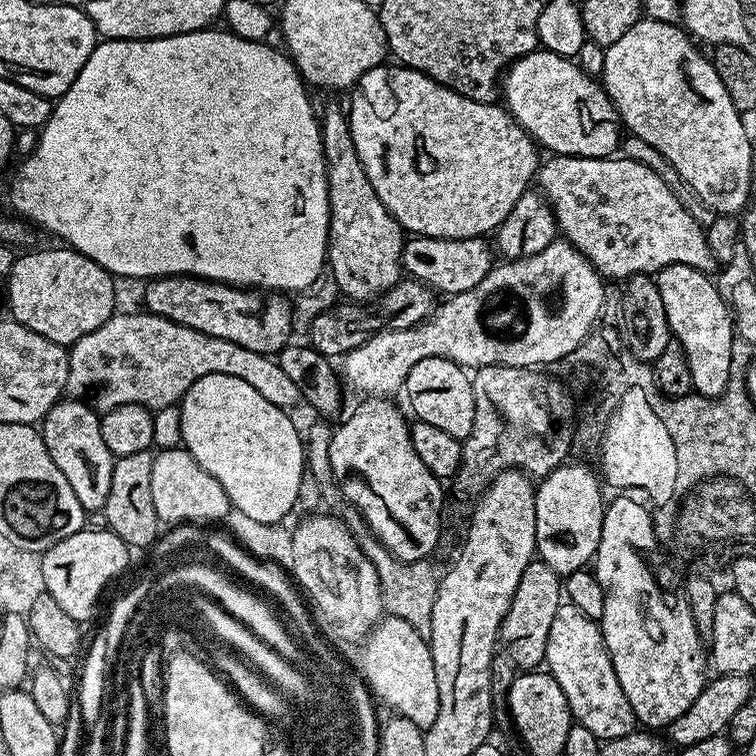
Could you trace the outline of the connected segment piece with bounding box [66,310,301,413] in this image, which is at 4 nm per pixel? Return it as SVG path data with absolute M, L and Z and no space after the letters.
M147 310L140 312L124 312L113 314L98 330L86 334L77 344L71 345L68 353L68 386L69 397L83 400L101 413L127 404L140 404L143 408L165 408L171 404L179 405L198 378L206 378L206 374L230 374L230 378L242 378L242 382L254 386L266 402L274 402L274 406L292 410L296 400L301 399L300 388L286 378L286 370L271 355L246 350L246 346L238 346L238 342L226 342L226 338L214 338L210 334L202 334L190 326L182 326L173 320L167 320Z

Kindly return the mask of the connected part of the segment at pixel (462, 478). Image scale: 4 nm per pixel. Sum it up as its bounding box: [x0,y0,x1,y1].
[454,364,573,494]

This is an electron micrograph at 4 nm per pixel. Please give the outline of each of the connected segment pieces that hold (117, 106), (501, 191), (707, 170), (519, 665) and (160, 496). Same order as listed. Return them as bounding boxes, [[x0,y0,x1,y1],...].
[[8,27,328,294],[347,66,538,240],[602,18,754,216],[498,559,562,670],[150,446,230,526]]

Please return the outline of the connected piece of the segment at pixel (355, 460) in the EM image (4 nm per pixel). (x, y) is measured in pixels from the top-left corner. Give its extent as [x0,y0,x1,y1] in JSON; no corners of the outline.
[330,396,444,564]

